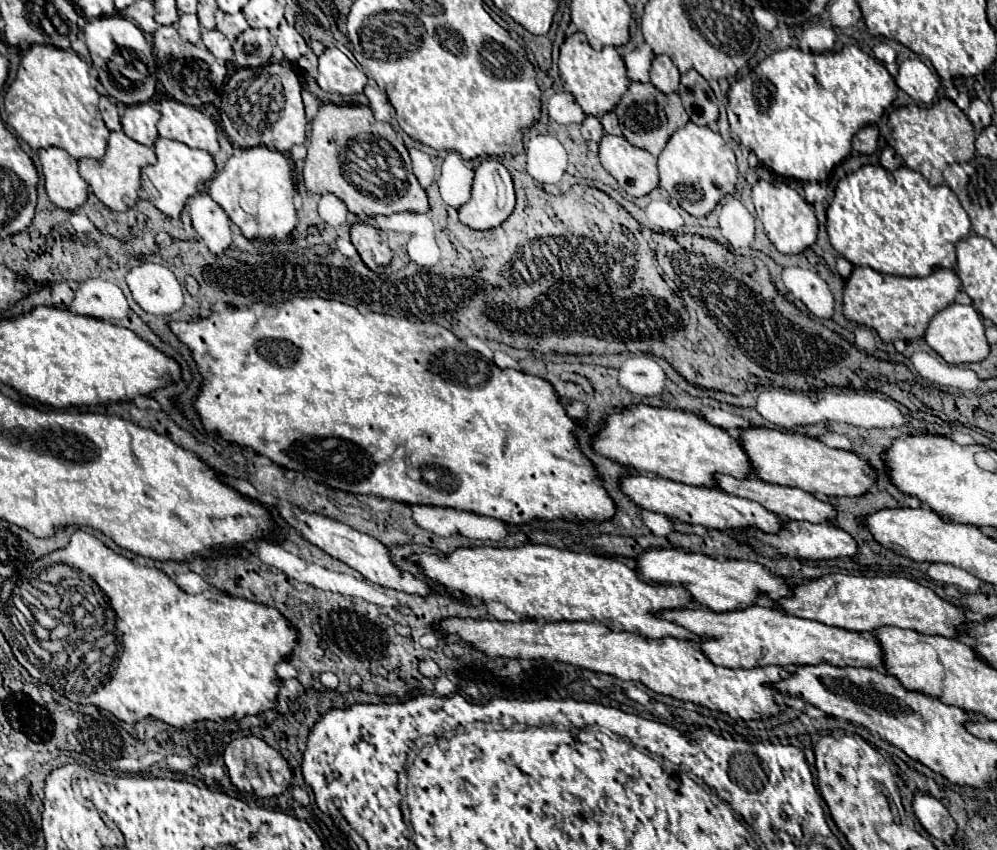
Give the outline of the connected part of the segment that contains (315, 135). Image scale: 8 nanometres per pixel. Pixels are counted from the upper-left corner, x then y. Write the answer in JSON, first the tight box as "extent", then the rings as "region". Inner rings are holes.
{"extent":[304,104,428,216],"region":[[[322,104],[316,118],[312,120],[312,132],[310,132],[310,142],[308,142],[308,156],[306,156],[306,164],[304,164],[304,184],[308,188],[308,192],[314,194],[336,194],[352,214],[360,216],[362,212],[366,216],[390,216],[394,212],[426,212],[428,210],[428,200],[426,200],[426,192],[422,190],[422,186],[416,182],[416,176],[410,172],[410,156],[408,150],[404,148],[402,136],[396,134],[392,130],[392,126],[388,122],[378,122],[372,114],[372,110],[368,106],[336,106],[336,104]],[[362,134],[374,134],[374,136],[382,136],[386,138],[402,156],[402,162],[406,162],[406,170],[410,174],[408,178],[408,188],[406,194],[398,196],[396,200],[390,202],[374,202],[374,198],[370,198],[370,194],[362,194],[352,182],[348,182],[345,176],[344,149],[348,145],[350,138],[358,138]]]}

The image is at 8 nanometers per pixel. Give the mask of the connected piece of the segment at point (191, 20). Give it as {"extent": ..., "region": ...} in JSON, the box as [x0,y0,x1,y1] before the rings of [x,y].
{"extent":[176,14,200,44],"region":[[[182,14],[180,20],[176,22],[176,30],[184,40],[192,44],[200,42],[200,24],[198,24],[196,14]]]}

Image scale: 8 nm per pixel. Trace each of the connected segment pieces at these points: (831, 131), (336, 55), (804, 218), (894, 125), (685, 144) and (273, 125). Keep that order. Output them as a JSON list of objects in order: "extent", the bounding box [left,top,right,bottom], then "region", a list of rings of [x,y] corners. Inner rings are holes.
[{"extent":[728,44,898,182],"region":[[[848,44],[837,52],[802,52],[786,48],[762,60],[746,78],[728,90],[728,122],[736,134],[770,170],[800,182],[828,180],[836,164],[850,154],[852,136],[866,124],[876,124],[896,100],[898,86],[888,70],[860,48]]]},{"extent":[318,46,366,94],"region":[[[336,46],[326,48],[318,56],[318,86],[324,92],[336,92],[336,94],[360,94],[366,86],[366,74],[361,65],[344,52],[340,52]]]},{"extent":[752,180,818,254],"region":[[[758,180],[752,186],[752,202],[756,206],[756,214],[764,224],[766,236],[782,254],[800,254],[816,242],[818,222],[814,216],[812,204],[808,204],[796,190],[792,190],[784,182],[766,182]]]},{"extent":[879,98,976,186],"region":[[[942,98],[930,108],[920,108],[920,106],[896,108],[889,113],[888,122],[880,131],[879,149],[886,146],[894,148],[902,156],[908,168],[924,174],[924,178],[934,186],[944,184],[942,170],[948,164],[970,162],[976,154],[975,130],[970,126],[966,114],[950,98]]]},{"extent":[658,122,738,216],"region":[[[688,122],[670,136],[670,142],[658,156],[658,172],[660,188],[664,188],[692,216],[706,216],[712,212],[724,196],[734,192],[738,178],[736,156],[732,148],[718,132],[694,122]]]},{"extent":[220,62,306,152],"region":[[[278,62],[258,66],[258,68],[240,68],[234,72],[226,86],[222,88],[222,108],[220,118],[228,140],[240,148],[268,146],[280,152],[288,152],[294,144],[304,144],[306,140],[306,116],[304,104],[300,98],[300,80],[290,66]]]}]

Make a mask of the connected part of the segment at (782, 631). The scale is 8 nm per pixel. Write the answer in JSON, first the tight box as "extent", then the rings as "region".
{"extent":[658,606,882,668],"region":[[[748,606],[744,610],[712,612],[706,608],[662,610],[658,618],[674,622],[700,638],[698,648],[710,662],[726,668],[758,668],[758,666],[800,666],[800,664],[832,664],[832,666],[864,666],[880,668],[882,650],[878,642],[866,634],[848,632],[814,620],[782,614],[776,608]]]}

